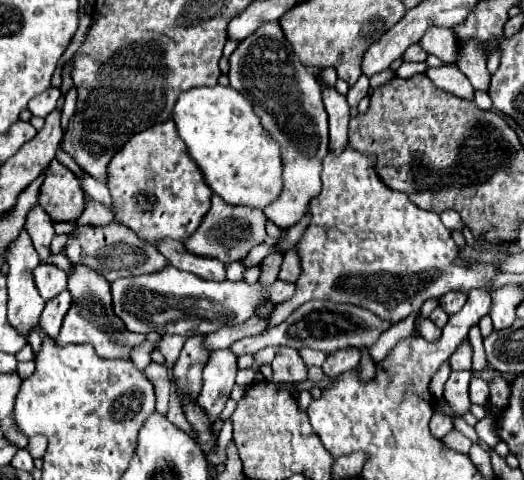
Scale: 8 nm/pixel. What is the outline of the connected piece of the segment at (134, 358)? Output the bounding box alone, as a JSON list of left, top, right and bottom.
[130,341,158,371]

